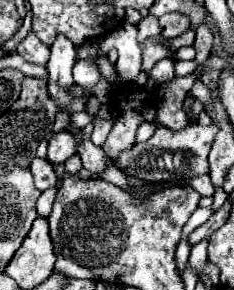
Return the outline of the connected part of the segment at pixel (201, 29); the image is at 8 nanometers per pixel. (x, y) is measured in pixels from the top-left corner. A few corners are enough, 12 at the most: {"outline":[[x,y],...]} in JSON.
{"outline":[[207,23],[195,29],[197,33],[195,59],[201,63],[209,57],[215,35]]}

